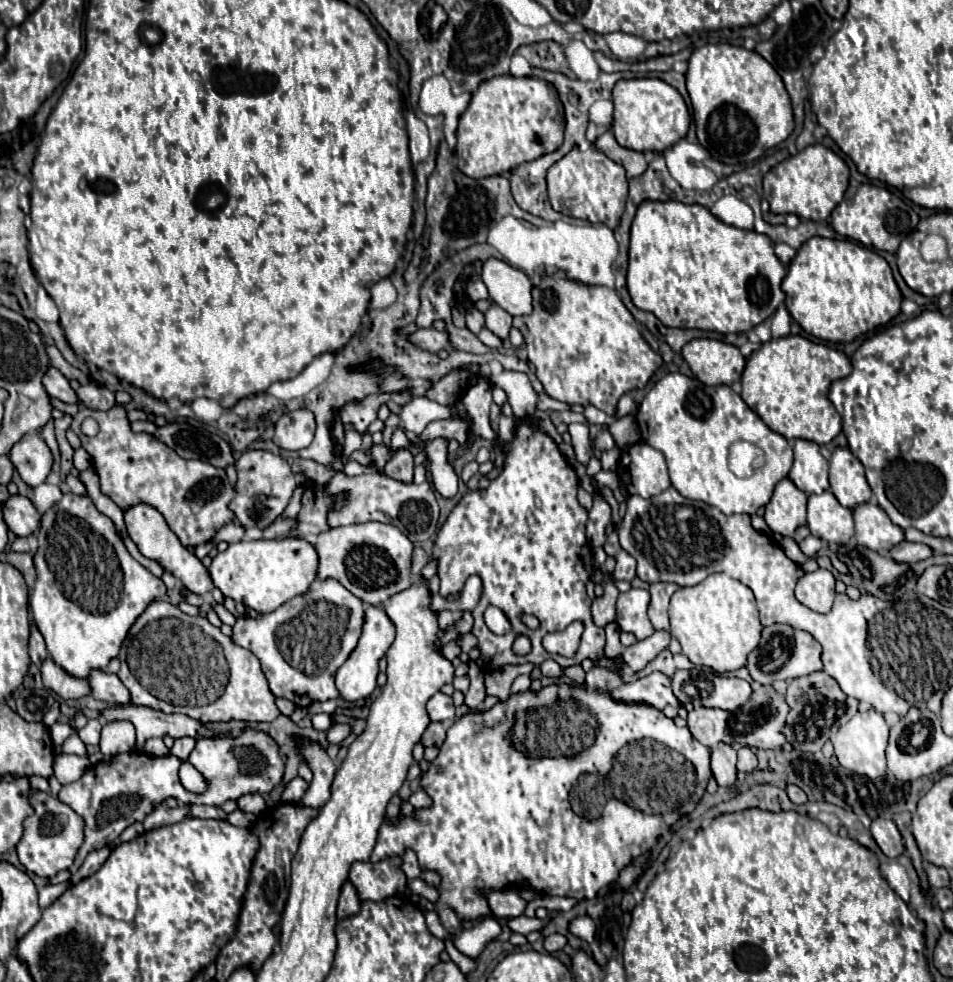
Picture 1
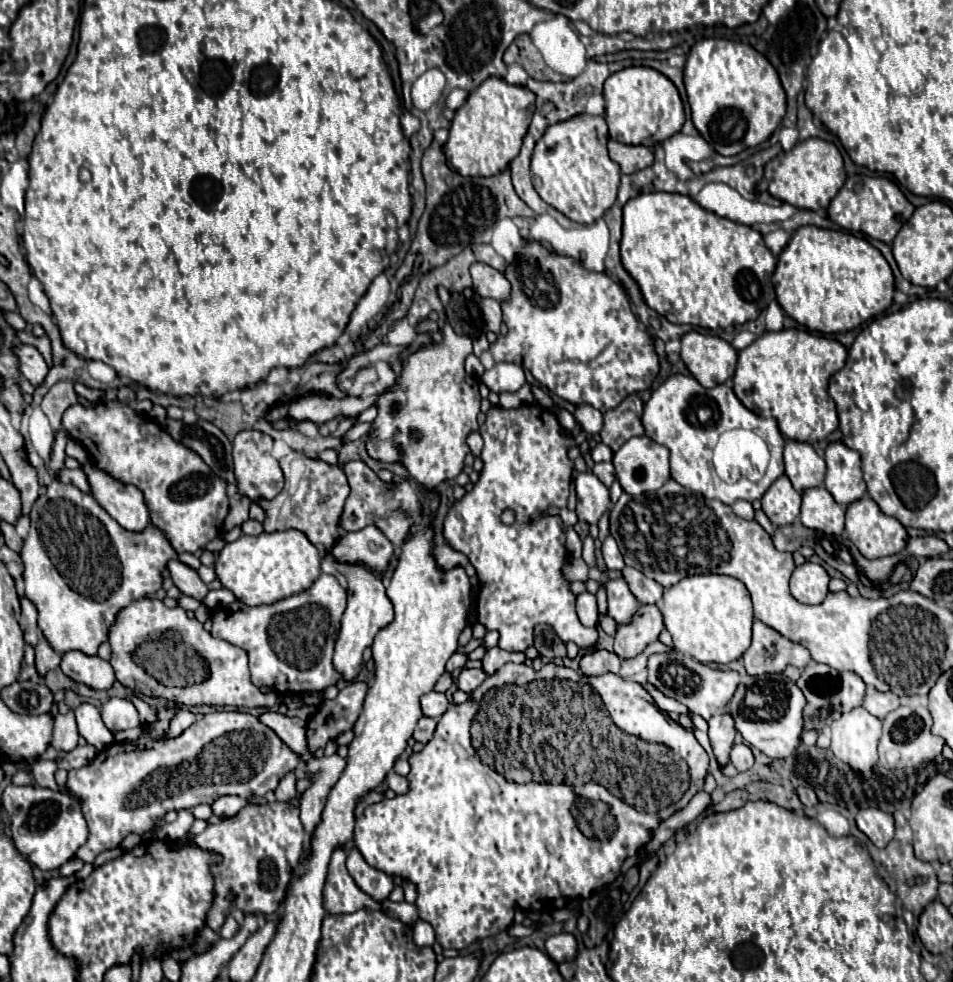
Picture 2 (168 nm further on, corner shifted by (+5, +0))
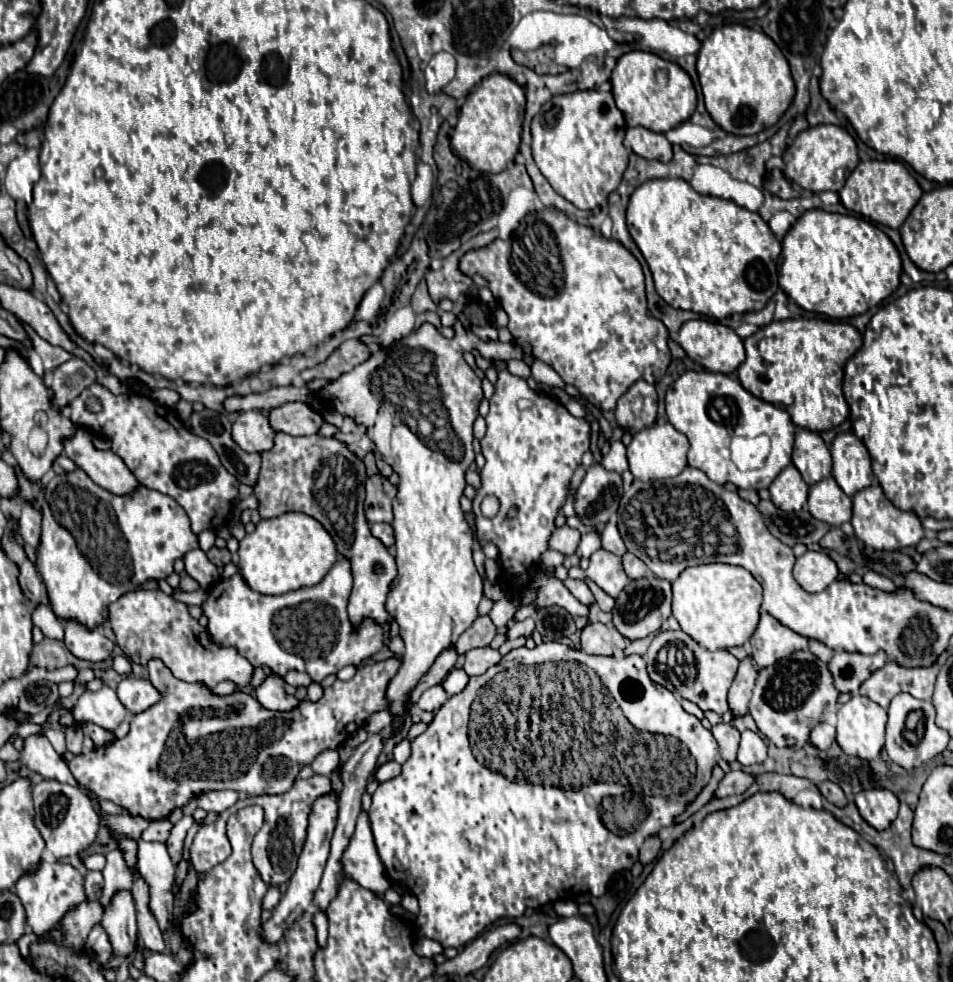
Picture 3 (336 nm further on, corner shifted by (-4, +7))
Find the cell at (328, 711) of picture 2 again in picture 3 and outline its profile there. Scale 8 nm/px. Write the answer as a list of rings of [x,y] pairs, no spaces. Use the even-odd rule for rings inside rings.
[[[391,657],[387,661],[359,667],[353,679],[337,679],[331,687],[325,689],[323,697],[317,703],[301,701],[299,709],[291,713],[269,711],[261,707],[253,695],[247,695],[243,691],[235,691],[227,697],[217,697],[201,683],[183,683],[175,679],[159,659],[151,659],[147,669],[151,683],[161,693],[159,703],[139,715],[133,715],[131,731],[123,739],[115,739],[113,743],[99,747],[93,753],[73,757],[69,761],[69,769],[79,785],[85,785],[97,797],[113,801],[133,817],[141,815],[147,821],[157,821],[167,819],[175,807],[183,807],[183,803],[189,803],[195,795],[203,795],[203,791],[233,789],[249,797],[289,791],[303,765],[309,765],[325,749],[337,749],[351,733],[363,727],[371,713],[381,711],[387,705],[385,689],[389,679],[399,669],[399,659]]]

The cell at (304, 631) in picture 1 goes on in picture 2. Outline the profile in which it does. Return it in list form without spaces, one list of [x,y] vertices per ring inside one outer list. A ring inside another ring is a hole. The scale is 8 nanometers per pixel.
[[[320,574],[312,588],[268,606],[246,606],[240,600],[216,606],[210,614],[210,634],[248,652],[254,686],[268,686],[282,696],[302,694],[306,690],[322,692],[340,680],[340,674],[332,664],[332,652],[344,610],[346,590],[336,576]]]

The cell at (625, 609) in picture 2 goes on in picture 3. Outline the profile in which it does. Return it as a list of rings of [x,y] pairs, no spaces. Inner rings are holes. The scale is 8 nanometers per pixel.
[[[599,549],[591,555],[587,577],[593,579],[613,599],[617,599],[619,591],[623,591],[623,587],[627,587],[627,583],[629,583],[627,573],[623,571],[621,557],[613,555],[605,549]]]

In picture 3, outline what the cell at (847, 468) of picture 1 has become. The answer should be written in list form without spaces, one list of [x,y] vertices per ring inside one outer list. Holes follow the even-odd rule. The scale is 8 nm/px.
[[[839,433],[831,445],[831,455],[833,477],[849,497],[873,483],[871,457],[867,447],[853,433]]]

